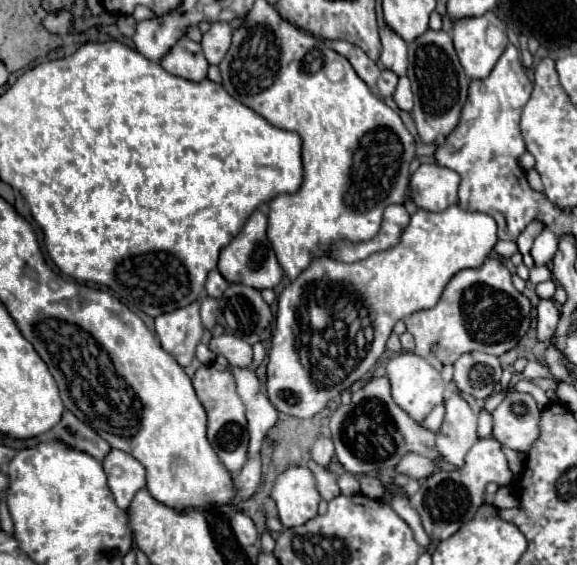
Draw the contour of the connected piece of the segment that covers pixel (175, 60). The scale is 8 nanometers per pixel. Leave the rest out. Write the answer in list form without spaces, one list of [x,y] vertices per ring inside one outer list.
[[[183,36],[171,50],[169,54],[161,60],[161,66],[179,78],[191,80],[191,82],[203,82],[207,78],[207,60],[203,56],[201,44],[189,40]]]

